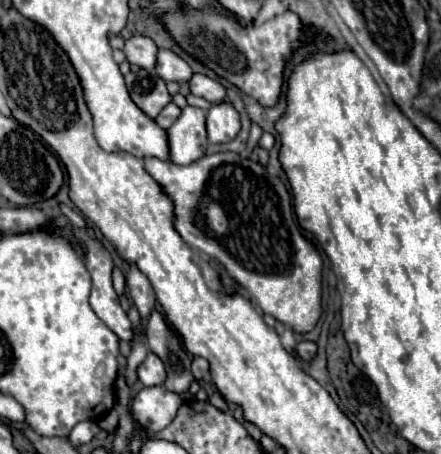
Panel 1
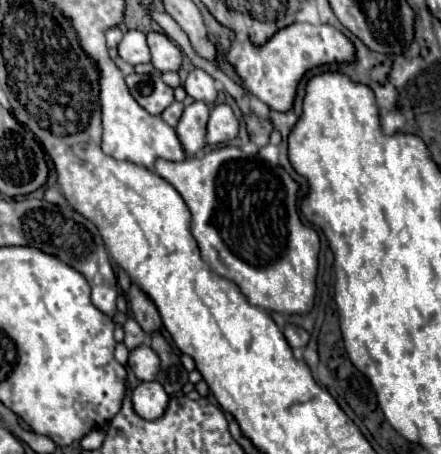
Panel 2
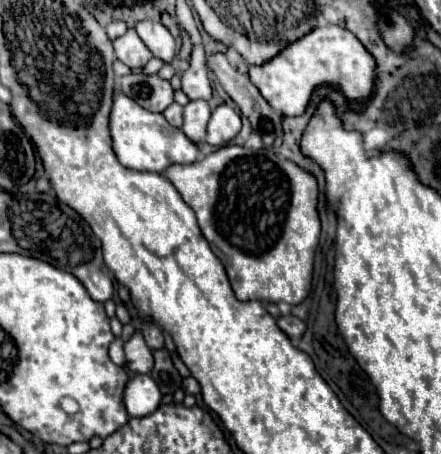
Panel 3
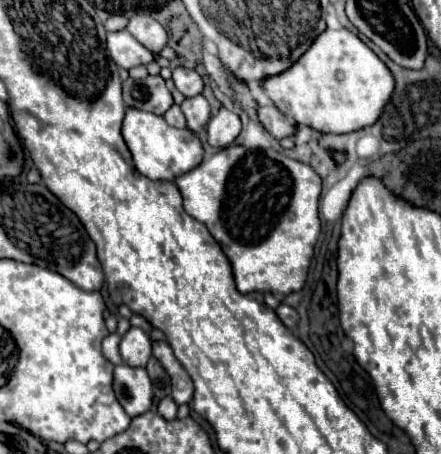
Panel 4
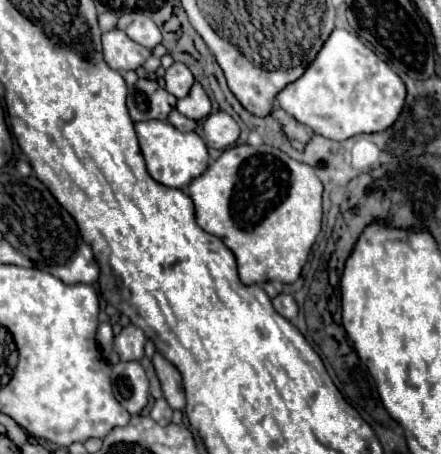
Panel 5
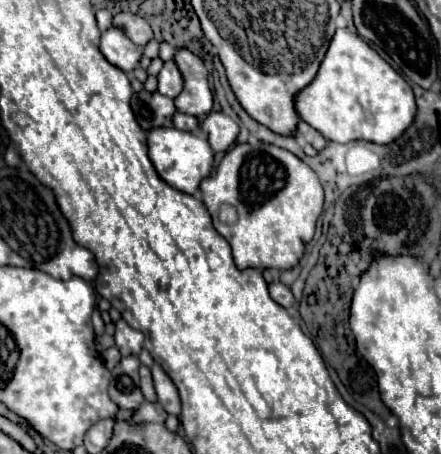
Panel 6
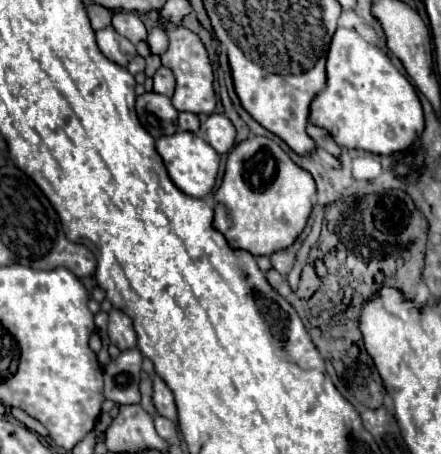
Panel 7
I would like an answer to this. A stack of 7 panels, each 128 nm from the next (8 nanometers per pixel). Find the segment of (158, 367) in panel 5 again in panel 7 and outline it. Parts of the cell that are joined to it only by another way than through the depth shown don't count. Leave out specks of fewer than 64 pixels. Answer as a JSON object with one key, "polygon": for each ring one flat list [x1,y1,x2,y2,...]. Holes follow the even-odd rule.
{"polygon":[[158,376,154,378,154,396,152,396,152,400,154,400,154,406,156,406,160,416,176,422,176,404,174,404,172,390]]}

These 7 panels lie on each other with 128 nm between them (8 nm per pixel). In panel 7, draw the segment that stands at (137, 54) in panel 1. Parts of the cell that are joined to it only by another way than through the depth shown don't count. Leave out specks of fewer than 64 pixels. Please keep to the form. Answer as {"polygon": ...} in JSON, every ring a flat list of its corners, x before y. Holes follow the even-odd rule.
{"polygon":[[112,26,104,28,104,30,98,30,96,32,96,42,98,42,98,48,100,52,120,64,120,66,126,66,134,56,136,56,136,48,130,40,126,40,124,36,120,36]]}

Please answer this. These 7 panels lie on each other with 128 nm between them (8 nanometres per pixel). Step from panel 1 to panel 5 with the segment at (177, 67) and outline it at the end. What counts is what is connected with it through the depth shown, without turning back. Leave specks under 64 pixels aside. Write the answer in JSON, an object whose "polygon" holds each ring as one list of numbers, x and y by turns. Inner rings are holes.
{"polygon":[[126,12,118,20,118,30,122,30,128,38,138,42,140,46,152,50,156,44,162,42,162,34,158,26,140,12]]}

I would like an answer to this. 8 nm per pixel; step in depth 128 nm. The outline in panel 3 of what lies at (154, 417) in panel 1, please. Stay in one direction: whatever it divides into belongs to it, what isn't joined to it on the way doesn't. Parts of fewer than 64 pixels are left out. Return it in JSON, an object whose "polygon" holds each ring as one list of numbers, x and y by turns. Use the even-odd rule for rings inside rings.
{"polygon":[[134,374,124,388,124,404,130,416,152,414,162,400,156,382,148,374]]}

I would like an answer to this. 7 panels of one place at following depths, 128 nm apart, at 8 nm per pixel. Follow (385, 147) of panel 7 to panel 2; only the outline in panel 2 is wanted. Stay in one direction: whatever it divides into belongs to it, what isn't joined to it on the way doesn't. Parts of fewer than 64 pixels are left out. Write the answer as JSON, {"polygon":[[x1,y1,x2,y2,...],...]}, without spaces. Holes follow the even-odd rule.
{"polygon":[[296,22,284,32,278,32,268,40,268,44,256,48,250,40,234,40,232,50,228,52,228,62,236,68,236,74,242,80,242,86,254,94,258,100,268,104,272,110,288,112,294,106,294,98,300,86,300,80,310,68,324,64,350,64,356,60,356,48,338,28,330,24,302,24]]}

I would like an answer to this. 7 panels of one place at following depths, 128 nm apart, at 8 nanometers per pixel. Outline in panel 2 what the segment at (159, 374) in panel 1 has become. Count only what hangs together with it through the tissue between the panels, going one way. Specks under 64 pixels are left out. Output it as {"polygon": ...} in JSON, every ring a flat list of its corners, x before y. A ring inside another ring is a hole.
{"polygon":[[140,344,130,352,128,368,136,374,138,380,148,382,148,380,156,378,156,372,160,368,160,360,158,360,156,352,148,344]]}

